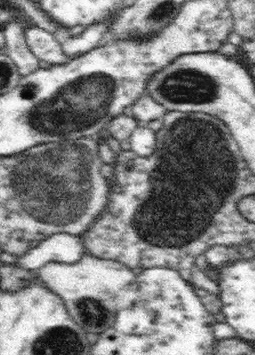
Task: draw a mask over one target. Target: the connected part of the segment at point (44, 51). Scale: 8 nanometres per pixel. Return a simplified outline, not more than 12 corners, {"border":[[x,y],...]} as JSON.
{"border":[[29,27],[24,36],[41,60],[63,65],[68,60],[51,32]]}

